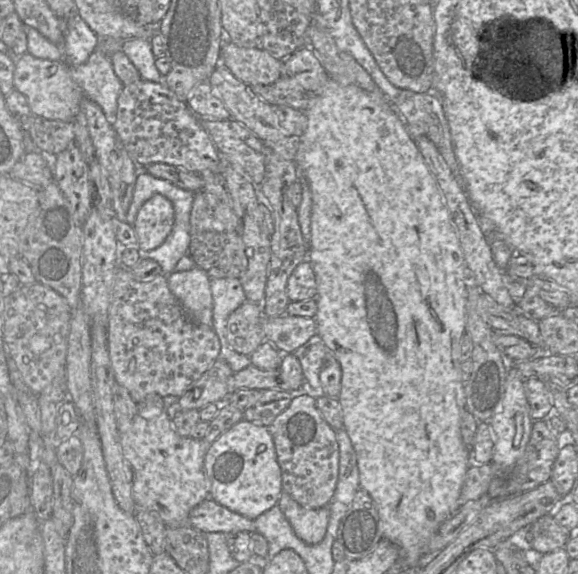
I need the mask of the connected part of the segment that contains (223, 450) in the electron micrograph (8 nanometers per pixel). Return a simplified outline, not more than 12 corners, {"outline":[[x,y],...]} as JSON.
{"outline":[[241,420],[205,455],[209,494],[249,519],[278,503],[268,427]]}

